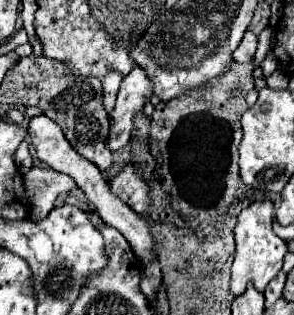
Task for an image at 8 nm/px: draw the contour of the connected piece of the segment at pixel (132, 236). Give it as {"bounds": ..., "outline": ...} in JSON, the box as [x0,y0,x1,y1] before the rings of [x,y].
{"bounds":[29,115,155,261],"outline":[[[39,115],[39,117],[33,117],[29,121],[29,135],[31,135],[31,143],[35,145],[37,149],[37,157],[47,163],[51,169],[59,171],[59,173],[65,173],[69,177],[73,177],[73,181],[77,183],[77,187],[87,195],[87,199],[91,201],[91,205],[95,207],[95,213],[105,221],[105,225],[121,231],[125,235],[125,239],[129,241],[129,245],[133,247],[135,255],[141,259],[141,261],[151,261],[153,259],[153,249],[155,249],[155,243],[153,243],[153,237],[149,233],[149,225],[147,221],[135,213],[127,203],[123,203],[119,197],[115,197],[111,193],[111,187],[109,183],[105,181],[103,173],[97,169],[97,165],[93,165],[91,161],[85,161],[85,157],[81,157],[71,145],[69,141],[65,139],[61,127],[57,123],[53,123],[49,117],[45,115]]]}

